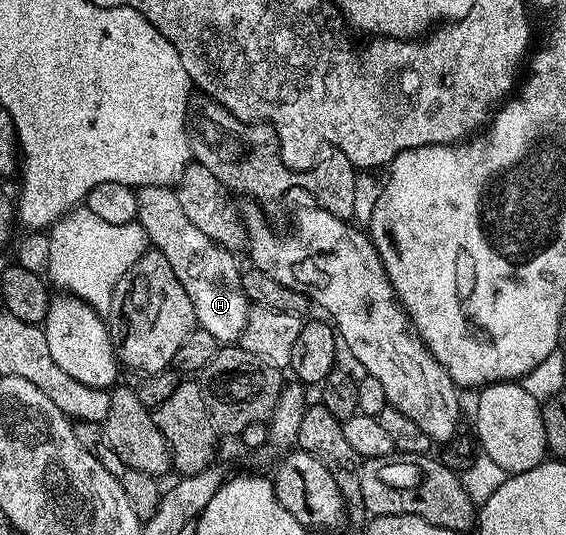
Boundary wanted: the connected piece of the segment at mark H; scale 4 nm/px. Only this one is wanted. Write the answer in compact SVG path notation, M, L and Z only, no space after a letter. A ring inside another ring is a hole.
M147 185L137 190L138 215L137 224L146 232L147 242L159 249L168 259L172 271L192 301L193 310L199 328L202 328L219 344L228 345L237 342L247 325L250 304L242 287L242 271L231 250L220 247L204 231L194 226L184 215L180 199L173 188L164 185Z

